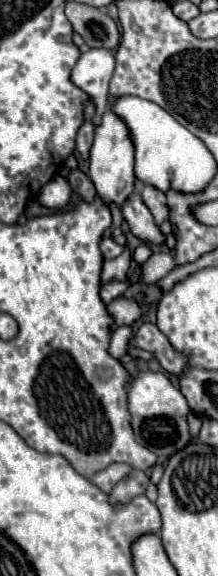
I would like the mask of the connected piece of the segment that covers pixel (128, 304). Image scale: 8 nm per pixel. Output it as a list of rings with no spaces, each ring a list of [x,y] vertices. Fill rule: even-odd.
[[[116,297],[112,303],[108,303],[108,313],[114,317],[112,329],[120,325],[134,325],[142,317],[140,305],[130,297]]]

